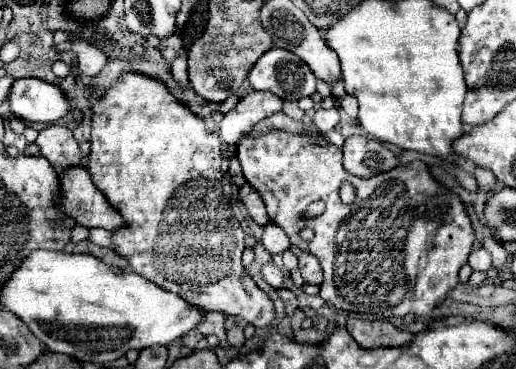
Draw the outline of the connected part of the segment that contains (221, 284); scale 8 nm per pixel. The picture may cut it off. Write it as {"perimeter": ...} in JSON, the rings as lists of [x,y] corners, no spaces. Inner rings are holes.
{"perimeter":[[[122,72],[118,76],[118,82],[114,82],[102,96],[96,96],[96,100],[92,102],[92,110],[94,110],[94,118],[92,118],[92,138],[90,138],[90,156],[88,156],[88,172],[96,184],[96,188],[106,196],[108,204],[124,218],[124,226],[120,226],[118,230],[112,232],[112,246],[114,252],[122,258],[128,260],[130,270],[152,280],[154,284],[158,284],[160,288],[174,292],[178,296],[182,296],[184,300],[188,300],[194,306],[200,306],[206,312],[222,312],[228,316],[238,316],[244,318],[248,324],[264,328],[274,320],[274,304],[272,300],[266,296],[264,290],[258,288],[258,284],[254,280],[242,280],[244,278],[244,264],[242,264],[242,250],[244,250],[244,230],[240,228],[240,222],[234,218],[232,214],[232,192],[224,192],[224,184],[226,178],[220,172],[222,166],[222,142],[220,138],[212,138],[210,132],[206,130],[204,122],[198,120],[182,102],[174,100],[174,96],[166,90],[166,86],[154,78],[148,78],[144,74],[136,74],[136,72]]]}

